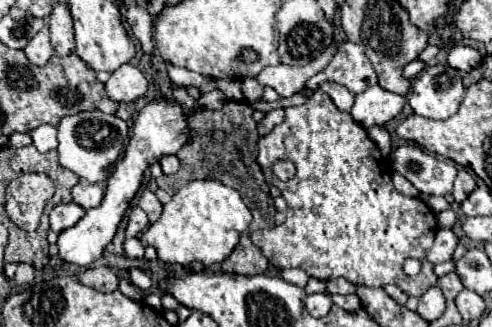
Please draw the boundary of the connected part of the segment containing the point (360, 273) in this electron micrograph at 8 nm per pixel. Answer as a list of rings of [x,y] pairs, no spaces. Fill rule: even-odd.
[[[315,91],[303,105],[287,107],[283,123],[275,125],[269,135],[261,137],[257,147],[259,147],[257,161],[265,171],[267,183],[279,187],[289,207],[283,225],[273,227],[269,231],[257,231],[251,235],[253,243],[275,267],[279,269],[299,267],[315,279],[327,281],[333,277],[345,277],[355,285],[367,287],[385,287],[393,283],[413,297],[421,297],[425,289],[435,285],[437,277],[433,273],[433,263],[429,263],[425,257],[439,229],[435,213],[421,199],[405,197],[393,187],[389,161],[381,155],[377,145],[369,141],[367,131],[353,121],[351,113],[339,111],[327,93]],[[281,159],[287,159],[297,167],[295,177],[289,181],[279,181],[271,173],[273,163]],[[409,257],[421,261],[421,273],[417,277],[409,277],[403,271],[403,263]]]

